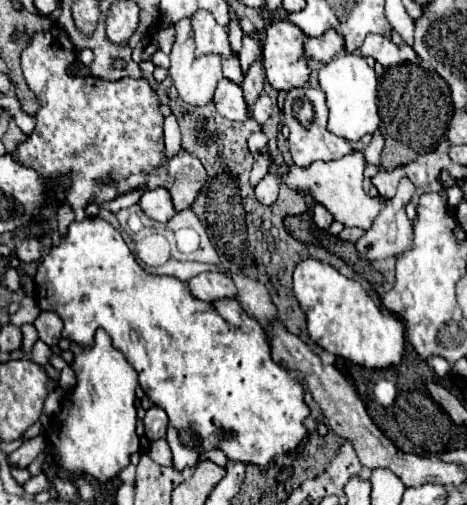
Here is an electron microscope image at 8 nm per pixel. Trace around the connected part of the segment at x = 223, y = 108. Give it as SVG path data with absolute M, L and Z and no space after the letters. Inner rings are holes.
M222 79L216 87L214 93L214 105L218 113L230 121L246 121L250 119L248 115L248 105L242 95L242 87L234 85L228 79Z

